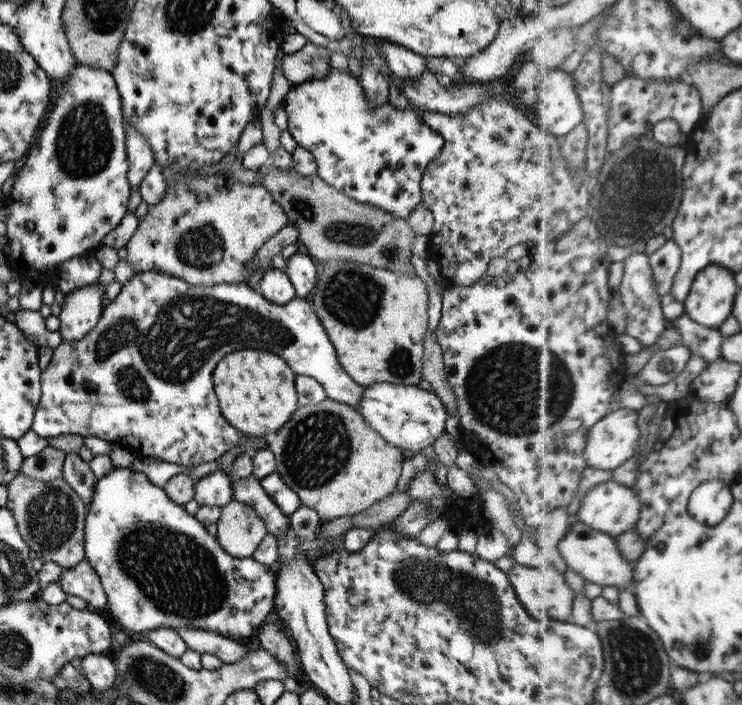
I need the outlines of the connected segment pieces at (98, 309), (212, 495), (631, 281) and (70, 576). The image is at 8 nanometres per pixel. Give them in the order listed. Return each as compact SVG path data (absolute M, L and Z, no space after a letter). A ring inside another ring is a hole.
M97 281L93 285L76 288L76 290L65 294L61 312L57 316L61 320L59 331L64 341L80 340L97 326L104 310L104 307L102 307L102 299L106 296L104 292L105 286Z
M220 470L209 473L195 482L194 499L199 504L223 507L233 501L231 478Z
M647 252L632 253L625 261L625 274L621 284L620 294L623 296L628 308L628 330L632 336L639 338L645 346L653 348L654 344L662 338L662 334L669 328L669 319L663 309L663 297L659 293L651 257Z
M86 559L64 570L58 584L66 596L78 597L97 611L106 612L107 599L100 578Z

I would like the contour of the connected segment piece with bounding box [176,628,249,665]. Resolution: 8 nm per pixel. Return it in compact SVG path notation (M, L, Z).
M194 628L176 630L187 648L200 654L212 654L227 665L244 659L249 652L248 648L238 639L224 637L216 632Z

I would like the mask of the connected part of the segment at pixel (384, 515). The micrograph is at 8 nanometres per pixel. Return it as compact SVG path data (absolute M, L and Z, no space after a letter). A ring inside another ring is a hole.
M407 489L402 490L402 492L395 490L366 510L354 514L352 524L364 526L364 528L374 531L381 529L392 523L397 516L400 516L409 507L411 500L413 498Z

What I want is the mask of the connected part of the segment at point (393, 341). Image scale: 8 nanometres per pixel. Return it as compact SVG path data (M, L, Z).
M347 260L326 262L311 302L344 372L356 384L420 383L428 326L428 287L416 273L397 273Z

